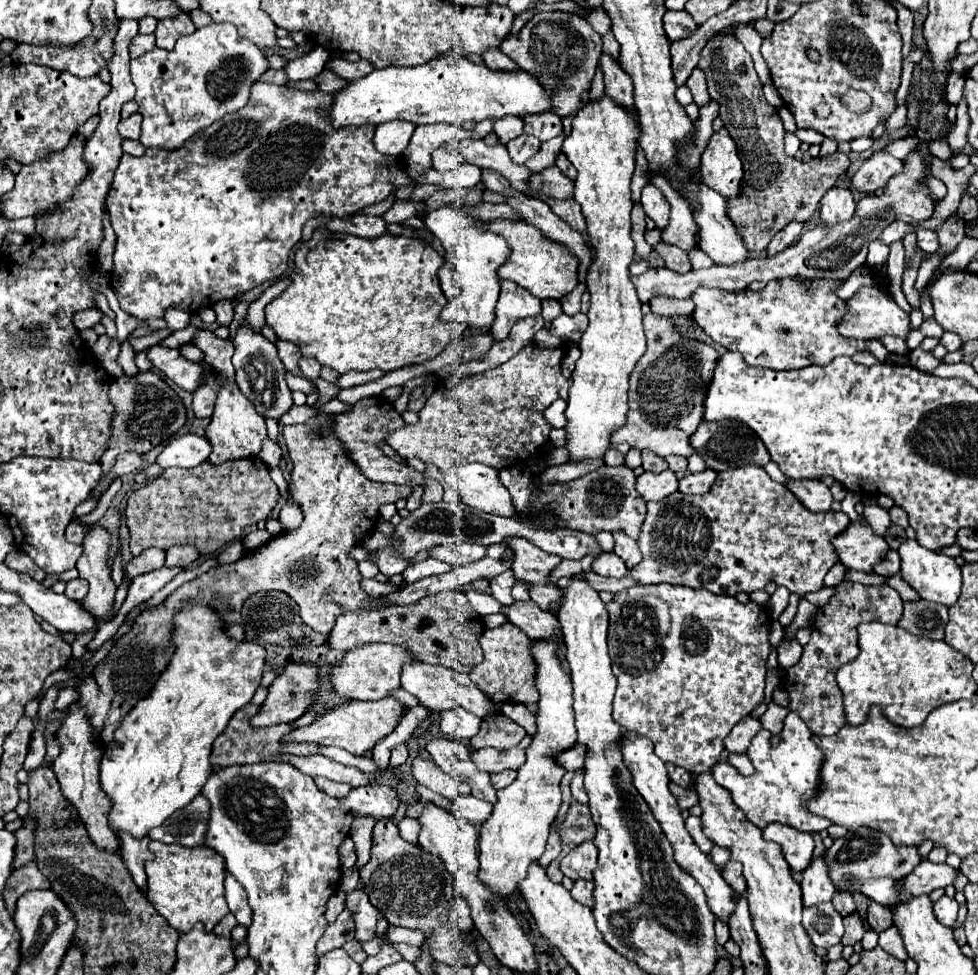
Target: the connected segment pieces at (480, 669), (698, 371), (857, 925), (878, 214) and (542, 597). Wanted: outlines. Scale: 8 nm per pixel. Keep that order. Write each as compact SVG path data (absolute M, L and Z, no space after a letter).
M504 623L496 629L486 629L480 637L480 645L484 651L484 661L468 673L480 691L484 691L494 703L536 703L536 663L530 655L532 641L528 635L516 625Z
M648 313L642 317L648 349L630 375L628 419L626 425L612 435L612 443L628 443L638 449L652 449L660 457L694 455L690 435L704 419L704 387L712 379L712 367L720 353L706 343L688 339L676 331L668 317Z
M858 913L844 917L844 927L846 927L846 933L842 937L842 945L854 945L854 943L862 941L862 935L866 933L866 929L864 929L864 923Z
M914 149L904 159L904 171L894 175L892 179L888 179L886 189L880 197L860 199L856 213L852 219L848 219L848 223L836 223L836 227L814 227L814 229L802 233L802 237L792 247L774 255L772 259L768 259L768 257L746 259L744 263L734 263L732 267L714 265L710 269L698 269L698 271L690 271L684 275L678 275L666 267L652 269L652 271L646 271L644 275L632 277L636 293L638 293L640 301L650 301L654 295L688 299L690 295L694 295L694 291L698 287L712 287L712 289L722 289L722 291L740 291L740 289L746 289L754 279L758 279L758 281L784 279L784 277L846 279L862 263L866 263L868 245L870 245L870 241L874 241L880 235L882 223L886 223L886 219L906 215L914 221L926 221L932 217L936 201L930 197L928 187L922 183L922 179L926 177L924 171L926 171L924 155L918 149Z
M508 539L508 545L514 551L512 573L516 581L522 581L528 587L530 601L534 601L542 611L554 611L554 605L560 601L562 591L548 577L554 567L562 561L558 555L544 553L526 539Z

